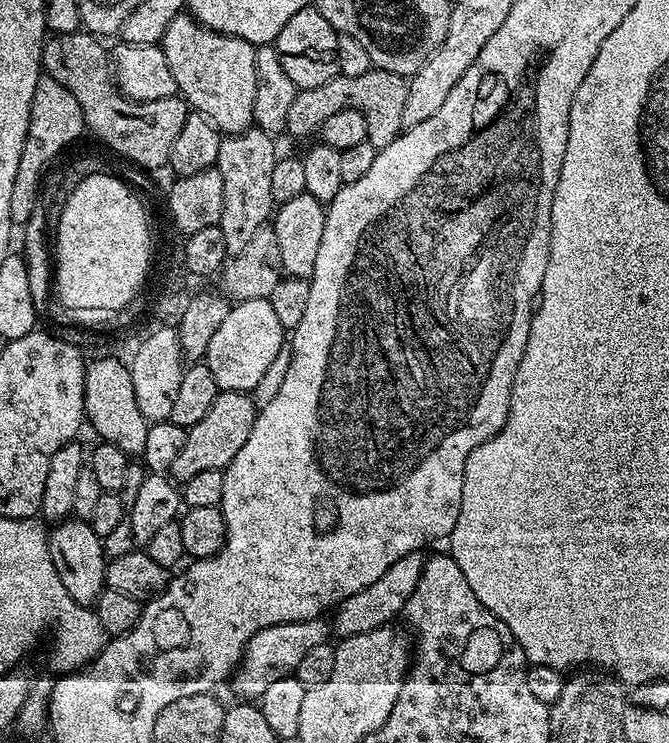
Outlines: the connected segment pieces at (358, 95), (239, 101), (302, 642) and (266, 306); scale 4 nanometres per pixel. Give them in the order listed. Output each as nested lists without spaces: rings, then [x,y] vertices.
[[[378,67],[361,76],[335,76],[322,86],[301,88],[290,105],[290,114],[286,116],[286,132],[292,136],[308,136],[312,131],[323,129],[326,118],[334,118],[347,108],[358,110],[366,118],[366,134],[378,150],[390,146],[402,135],[402,109],[406,103],[408,80],[405,77],[387,72]]]
[[[181,14],[166,26],[166,34],[160,39],[160,48],[166,54],[170,74],[174,74],[177,93],[185,100],[189,109],[205,116],[221,133],[244,132],[253,127],[254,94],[256,93],[256,71],[254,54],[257,45],[237,36],[227,36],[225,32],[211,32],[203,24],[197,24],[191,15]]]
[[[317,618],[314,620],[303,620],[302,622],[286,622],[278,626],[266,626],[250,638],[244,657],[230,677],[230,685],[237,692],[237,697],[245,701],[255,701],[266,689],[278,682],[278,678],[286,678],[293,675],[309,650],[314,646],[327,644],[330,640],[330,624],[327,619]]]
[[[241,300],[229,307],[226,318],[222,318],[222,326],[214,330],[206,363],[210,374],[214,374],[217,389],[252,394],[274,363],[278,350],[285,347],[286,329],[279,322],[278,314],[274,314],[270,300]]]

